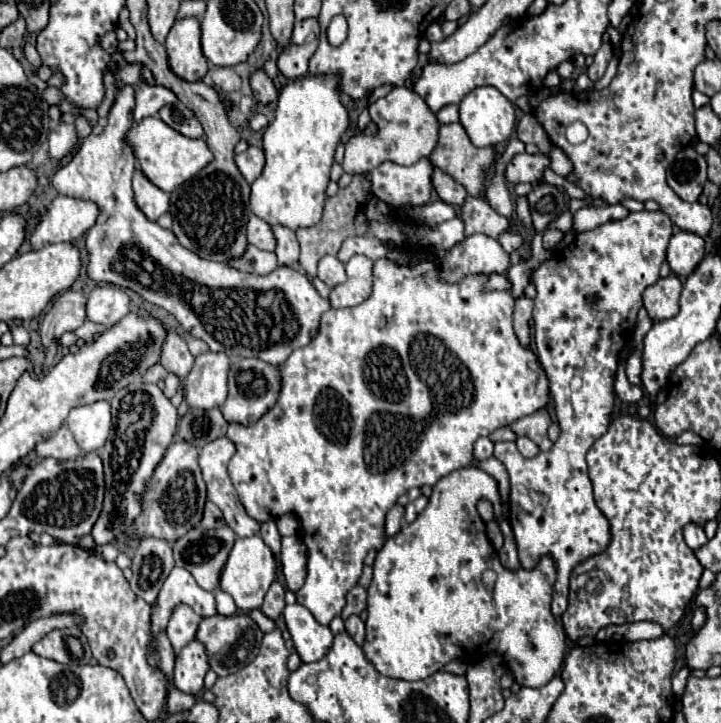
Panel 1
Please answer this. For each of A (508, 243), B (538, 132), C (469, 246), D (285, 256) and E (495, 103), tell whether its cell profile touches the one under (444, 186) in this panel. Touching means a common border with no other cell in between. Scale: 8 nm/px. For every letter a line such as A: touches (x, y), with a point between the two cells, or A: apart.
A: apart
B: apart
C: apart
D: apart
E: apart

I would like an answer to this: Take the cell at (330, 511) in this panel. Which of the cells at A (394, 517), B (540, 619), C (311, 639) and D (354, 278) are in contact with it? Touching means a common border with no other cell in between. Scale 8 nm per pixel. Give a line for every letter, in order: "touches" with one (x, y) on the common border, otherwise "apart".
A: touches (384, 520)
B: touches (452, 471)
C: touches (312, 613)
D: touches (363, 300)

